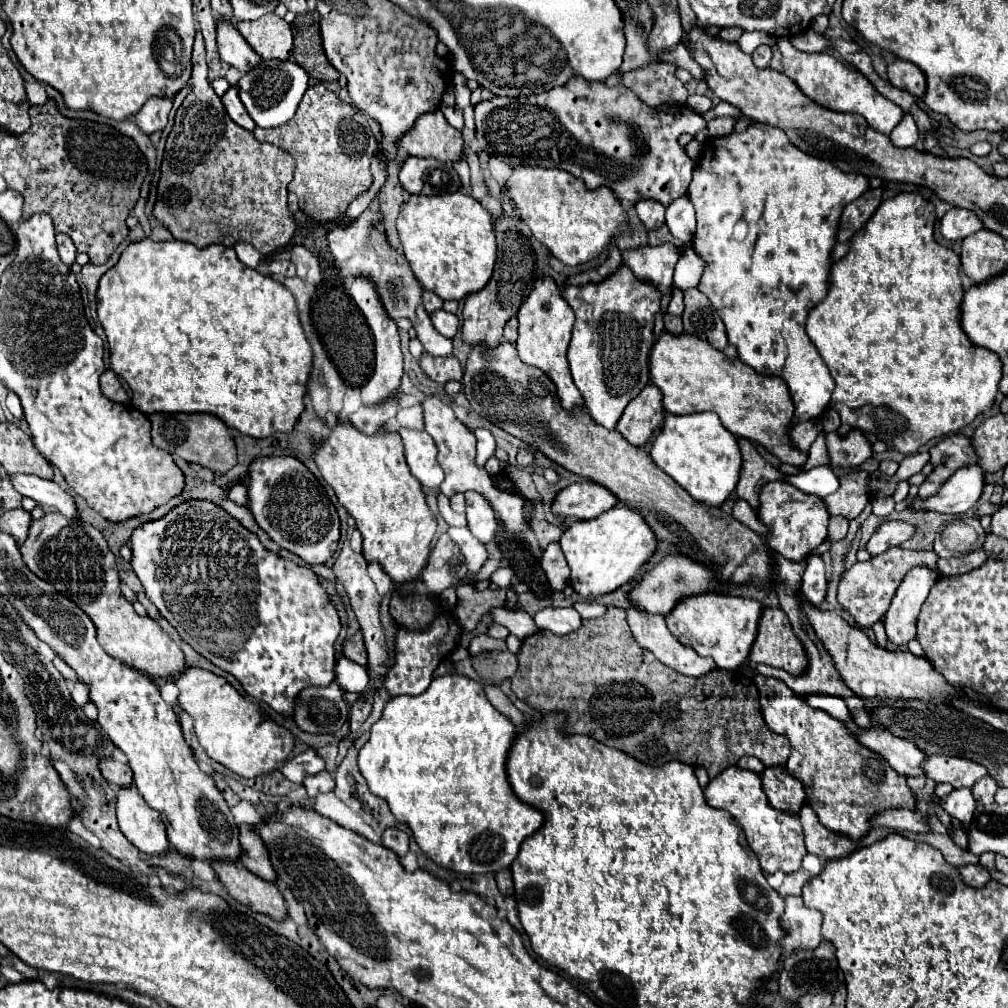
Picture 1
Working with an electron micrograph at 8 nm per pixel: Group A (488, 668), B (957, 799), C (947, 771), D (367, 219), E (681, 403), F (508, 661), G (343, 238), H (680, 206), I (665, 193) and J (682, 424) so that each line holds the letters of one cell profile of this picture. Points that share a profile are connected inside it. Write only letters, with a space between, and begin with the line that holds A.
A F
B
C
D G
E
H
I
J

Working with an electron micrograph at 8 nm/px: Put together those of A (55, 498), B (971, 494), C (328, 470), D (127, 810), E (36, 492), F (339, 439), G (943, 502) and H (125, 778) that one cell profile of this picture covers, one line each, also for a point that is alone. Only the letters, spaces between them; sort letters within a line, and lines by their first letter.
A E
B G
C F
D
H

